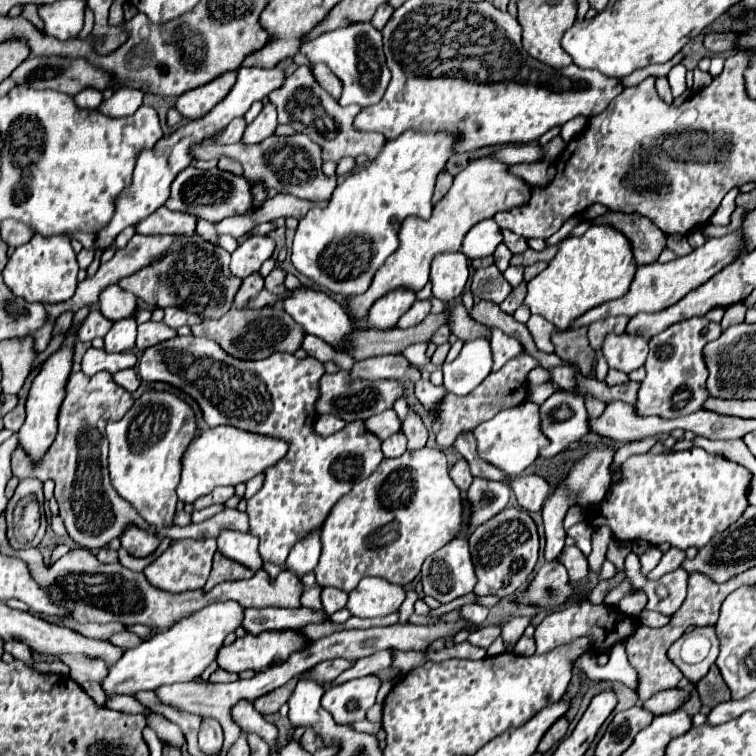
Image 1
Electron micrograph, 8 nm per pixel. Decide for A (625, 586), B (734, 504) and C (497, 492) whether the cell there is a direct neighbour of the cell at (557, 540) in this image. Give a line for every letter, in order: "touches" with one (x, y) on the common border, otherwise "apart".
A: apart
B: touches (603, 499)
C: apart

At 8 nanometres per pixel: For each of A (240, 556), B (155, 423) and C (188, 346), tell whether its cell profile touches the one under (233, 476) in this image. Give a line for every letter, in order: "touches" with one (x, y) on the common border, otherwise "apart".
A: apart
B: touches (182, 466)
C: touches (258, 433)

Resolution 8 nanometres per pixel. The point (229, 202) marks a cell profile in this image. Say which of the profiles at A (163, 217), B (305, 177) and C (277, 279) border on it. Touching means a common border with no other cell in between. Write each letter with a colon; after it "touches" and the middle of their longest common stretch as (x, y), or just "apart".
A: touches (180, 211)
B: touches (247, 179)
C: apart

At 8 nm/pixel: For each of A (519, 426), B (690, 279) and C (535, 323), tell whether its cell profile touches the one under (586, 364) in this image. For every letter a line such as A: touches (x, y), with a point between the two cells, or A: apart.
A: apart
B: touches (578, 327)
C: touches (551, 341)

